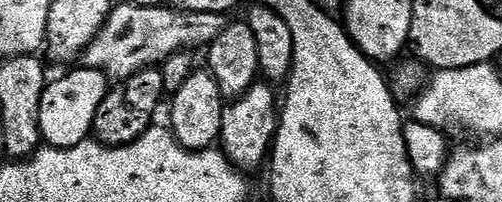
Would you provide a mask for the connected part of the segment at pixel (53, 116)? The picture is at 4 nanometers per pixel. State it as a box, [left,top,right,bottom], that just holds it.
[38,68,110,150]

